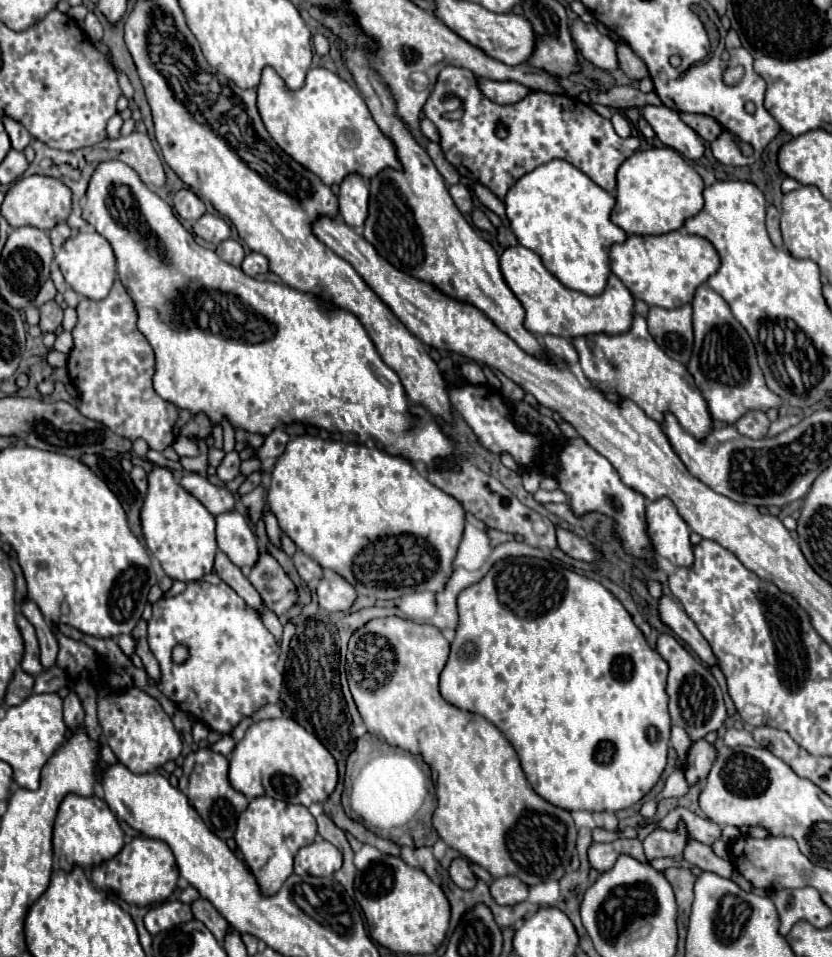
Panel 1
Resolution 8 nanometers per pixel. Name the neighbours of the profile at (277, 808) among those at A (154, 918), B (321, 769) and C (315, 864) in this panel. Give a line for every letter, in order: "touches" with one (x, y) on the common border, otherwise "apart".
A: apart
B: touches (280, 800)
C: touches (301, 848)

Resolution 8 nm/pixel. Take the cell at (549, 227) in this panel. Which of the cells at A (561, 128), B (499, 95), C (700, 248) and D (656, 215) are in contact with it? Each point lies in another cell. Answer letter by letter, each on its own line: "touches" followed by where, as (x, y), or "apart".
A: touches (564, 160)
B: apart
C: touches (608, 252)
D: touches (612, 221)

